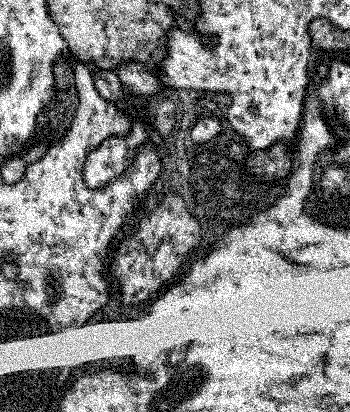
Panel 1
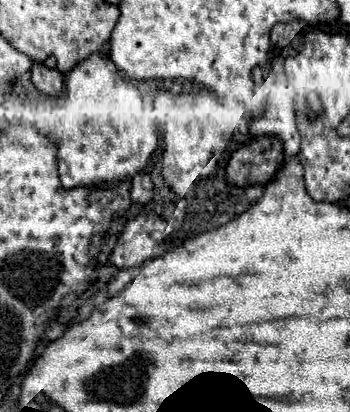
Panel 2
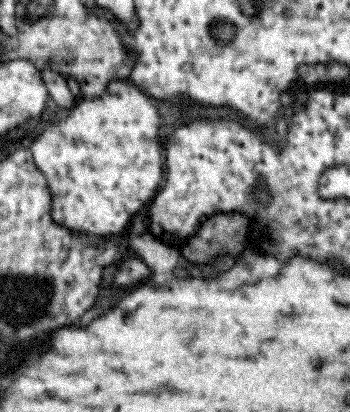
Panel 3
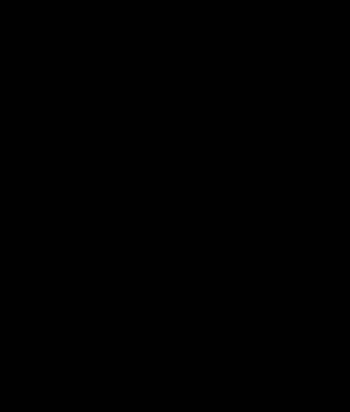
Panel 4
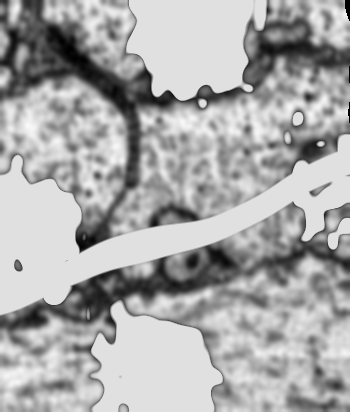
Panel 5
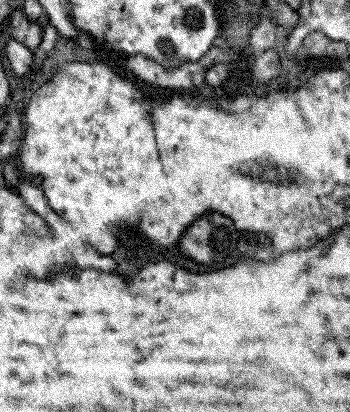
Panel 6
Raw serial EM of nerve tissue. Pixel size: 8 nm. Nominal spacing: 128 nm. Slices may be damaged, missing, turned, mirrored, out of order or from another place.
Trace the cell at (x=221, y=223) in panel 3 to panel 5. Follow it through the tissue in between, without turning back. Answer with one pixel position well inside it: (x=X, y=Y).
(x=185, y=260)

